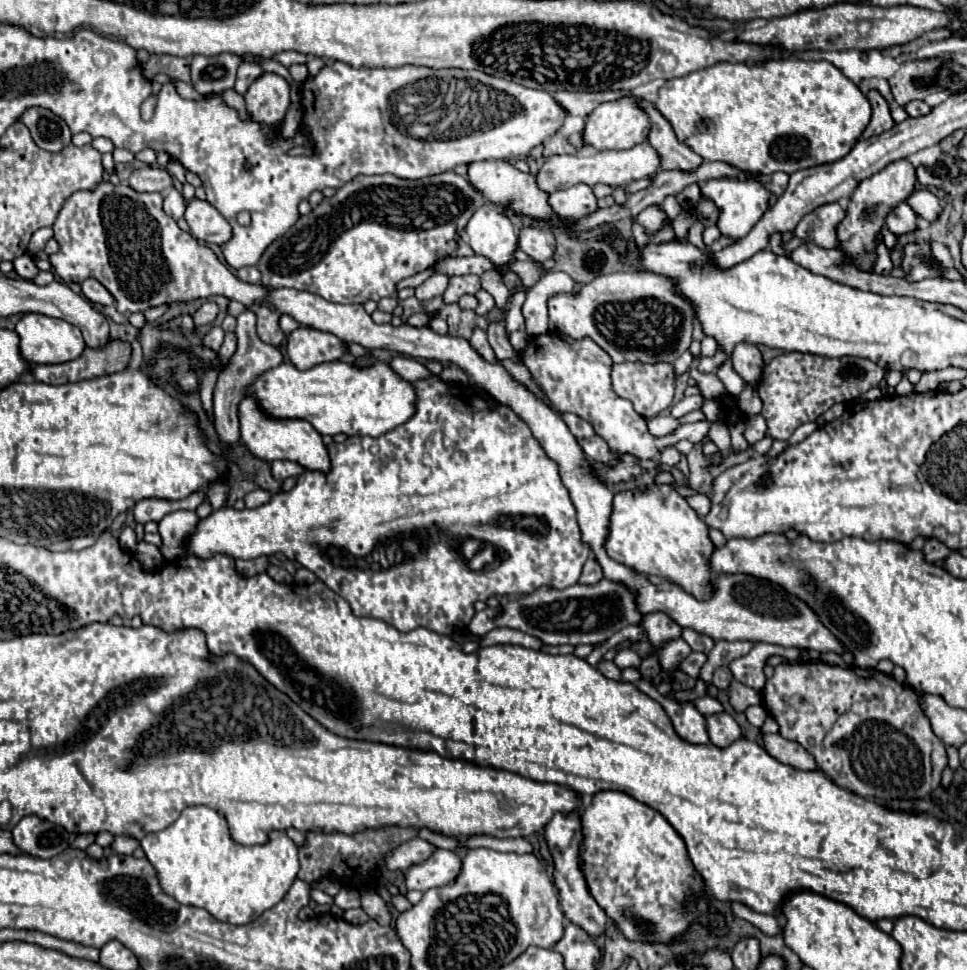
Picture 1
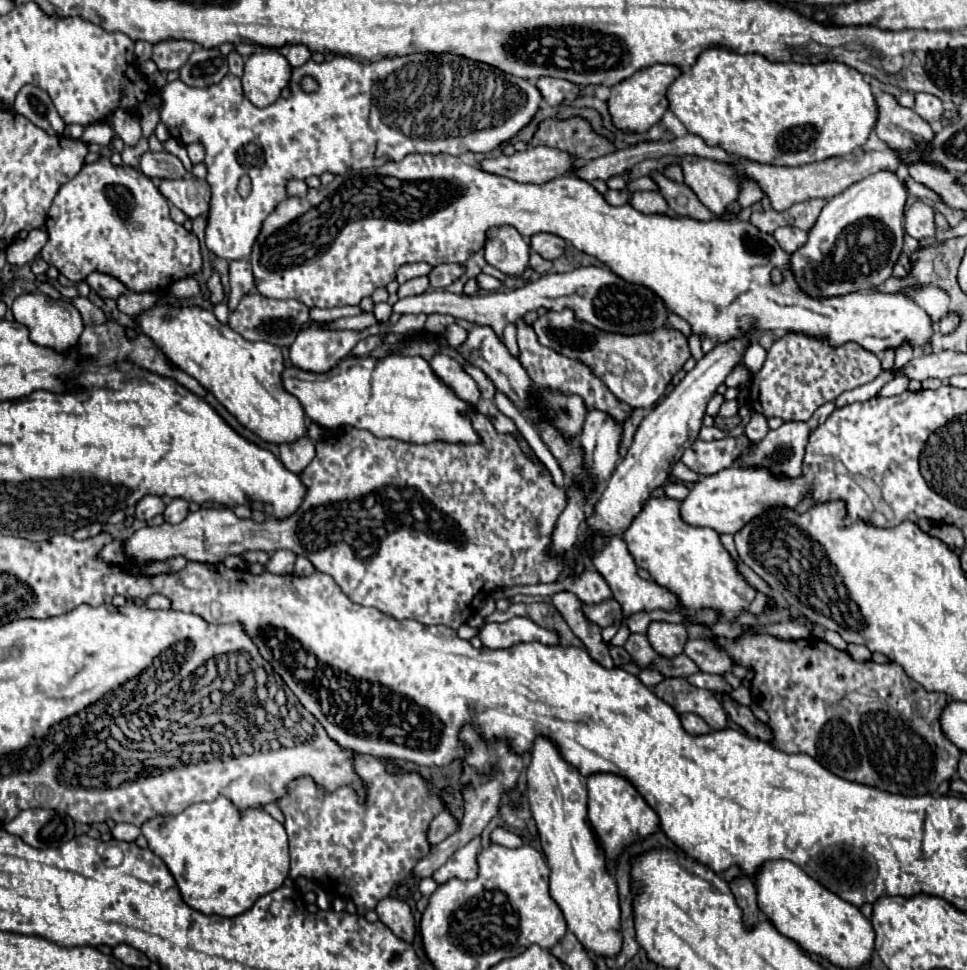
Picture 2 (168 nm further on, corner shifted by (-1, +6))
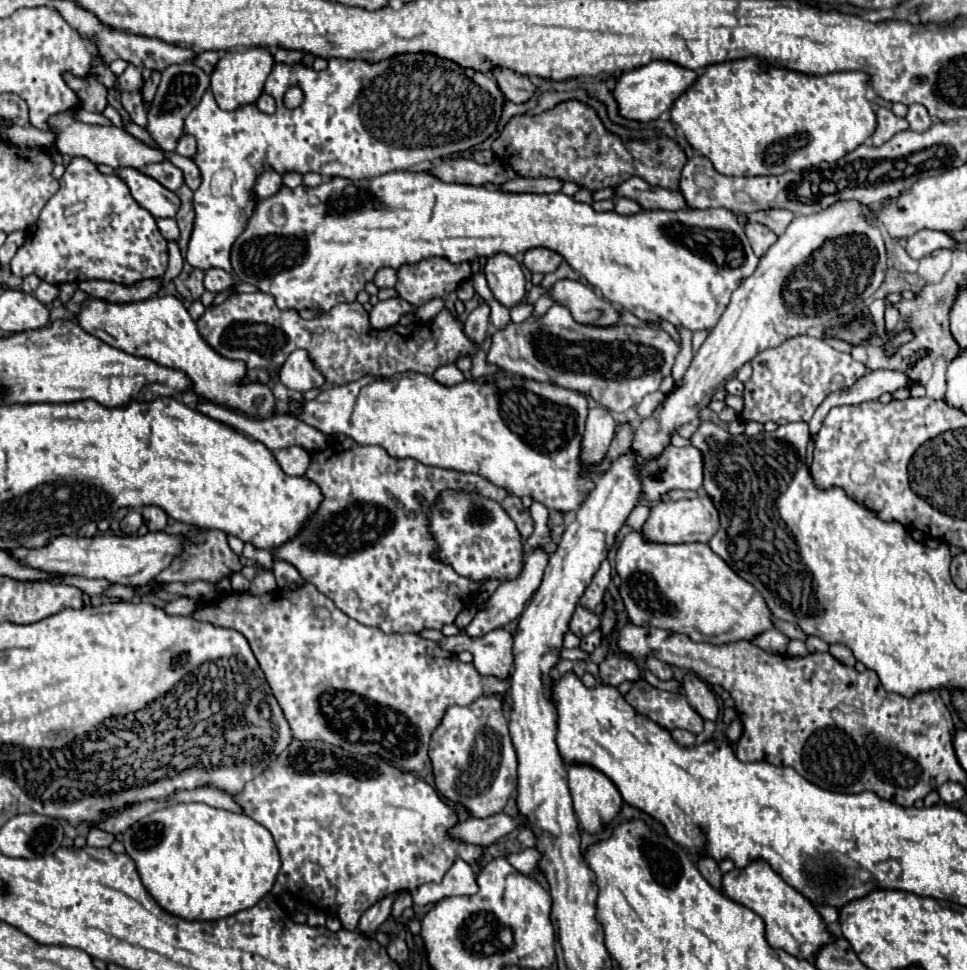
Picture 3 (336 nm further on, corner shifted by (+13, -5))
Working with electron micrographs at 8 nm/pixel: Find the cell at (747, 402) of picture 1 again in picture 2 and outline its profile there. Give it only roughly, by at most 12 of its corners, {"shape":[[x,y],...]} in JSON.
{"shape":[[751,414],[747,428],[747,438],[759,442],[769,426],[763,414]]}

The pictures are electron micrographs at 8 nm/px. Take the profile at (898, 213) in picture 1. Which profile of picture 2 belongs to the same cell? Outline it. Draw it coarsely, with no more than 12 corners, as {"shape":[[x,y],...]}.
{"shape":[[917,200],[905,214],[915,240],[935,236],[935,212]]}

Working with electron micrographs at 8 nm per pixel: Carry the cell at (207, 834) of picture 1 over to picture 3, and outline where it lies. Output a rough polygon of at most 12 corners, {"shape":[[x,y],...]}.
{"shape":[[205,803],[123,833],[153,899],[187,921],[253,907],[271,833]]}

